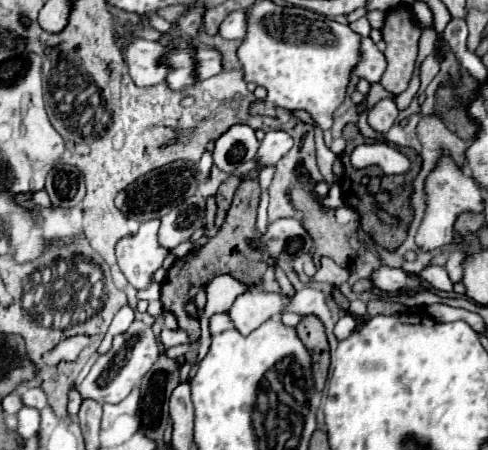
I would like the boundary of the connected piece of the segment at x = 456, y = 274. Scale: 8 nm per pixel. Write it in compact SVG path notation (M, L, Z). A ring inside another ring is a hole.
M456 250L456 252L450 254L450 258L446 262L446 270L448 270L448 276L450 276L452 284L462 282L462 278L464 278L464 260L466 260L466 252L462 252L462 250Z

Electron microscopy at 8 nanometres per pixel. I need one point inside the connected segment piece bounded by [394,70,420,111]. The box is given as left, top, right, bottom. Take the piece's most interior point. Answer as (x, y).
(402, 100)

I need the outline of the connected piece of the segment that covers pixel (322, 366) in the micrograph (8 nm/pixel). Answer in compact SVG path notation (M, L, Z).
M306 316L296 326L296 332L302 338L302 342L306 344L308 352L312 354L314 374L316 374L316 380L320 382L318 386L322 386L326 382L328 366L330 366L330 350L328 350L328 340L326 340L326 334L324 334L324 326L322 326L318 316Z

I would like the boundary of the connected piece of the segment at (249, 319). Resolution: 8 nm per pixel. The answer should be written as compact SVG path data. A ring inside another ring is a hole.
M248 290L236 298L228 314L234 322L234 328L238 328L242 334L250 334L254 328L258 328L268 318L282 314L288 300L290 296L282 292L274 294L274 292Z

